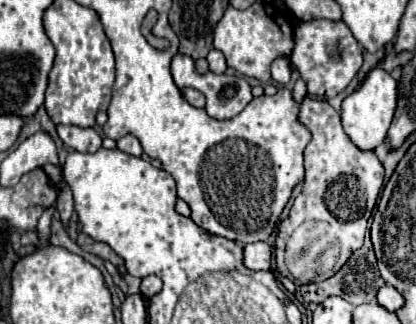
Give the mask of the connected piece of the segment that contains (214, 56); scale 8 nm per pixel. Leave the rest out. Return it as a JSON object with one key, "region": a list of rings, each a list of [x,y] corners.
{"region":[[[211,49],[209,55],[207,55],[207,61],[209,61],[209,69],[211,69],[213,73],[225,73],[227,65],[225,65],[225,57],[223,57],[221,51]]]}

